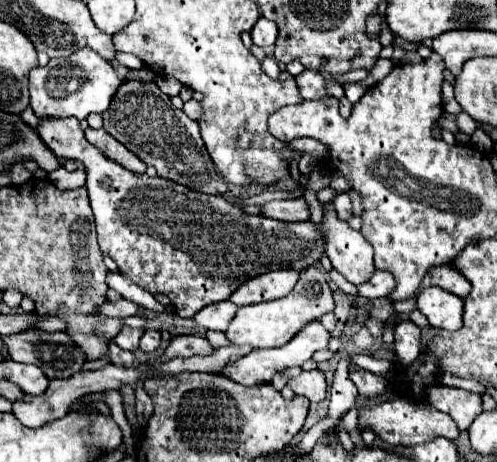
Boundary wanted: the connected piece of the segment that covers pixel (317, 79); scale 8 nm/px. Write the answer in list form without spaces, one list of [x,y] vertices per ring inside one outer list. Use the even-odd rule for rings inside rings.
[[[303,71],[301,75],[295,77],[295,81],[297,81],[299,91],[305,99],[327,99],[329,97],[327,85],[325,85],[325,79],[321,73]]]

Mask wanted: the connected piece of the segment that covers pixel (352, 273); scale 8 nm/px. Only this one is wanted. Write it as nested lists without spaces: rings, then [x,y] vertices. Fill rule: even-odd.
[[[333,201],[323,203],[323,235],[325,253],[331,259],[333,269],[355,285],[365,283],[371,277],[371,271],[375,271],[373,247],[359,231],[337,217]]]

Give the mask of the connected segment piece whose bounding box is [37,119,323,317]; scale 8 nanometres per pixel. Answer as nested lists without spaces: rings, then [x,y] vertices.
[[[39,119],[39,125],[37,125],[37,133],[41,135],[41,139],[47,143],[47,147],[51,147],[51,151],[57,155],[57,157],[63,157],[63,159],[77,159],[85,165],[85,171],[87,171],[87,193],[89,193],[89,199],[91,199],[91,207],[93,207],[93,215],[95,215],[95,225],[97,225],[97,235],[99,235],[99,243],[101,243],[101,253],[111,257],[119,271],[131,279],[133,283],[137,283],[139,287],[143,287],[145,291],[149,293],[165,293],[171,303],[175,305],[177,309],[177,315],[181,317],[193,317],[199,309],[203,309],[205,305],[211,305],[211,303],[217,303],[217,301],[225,301],[229,299],[229,295],[241,287],[241,283],[245,283],[247,279],[251,277],[257,277],[261,273],[267,273],[267,271],[273,271],[273,269],[305,269],[309,267],[311,263],[315,263],[321,253],[323,253],[323,235],[315,229],[315,225],[311,221],[305,221],[305,223],[283,223],[283,221],[275,221],[275,219],[267,219],[263,215],[245,215],[237,205],[225,201],[221,195],[205,195],[205,193],[199,193],[199,191],[193,191],[189,187],[183,187],[175,181],[169,181],[169,179],[163,179],[163,177],[149,177],[147,173],[133,173],[125,167],[121,167],[119,163],[107,159],[99,149],[95,149],[95,145],[87,143],[85,139],[85,133],[79,125],[77,119]]]

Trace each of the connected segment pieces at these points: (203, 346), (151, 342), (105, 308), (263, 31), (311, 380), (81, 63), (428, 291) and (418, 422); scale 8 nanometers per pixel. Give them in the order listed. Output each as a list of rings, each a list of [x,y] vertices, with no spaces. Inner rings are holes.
[[[177,335],[171,339],[167,351],[163,357],[193,357],[193,355],[209,355],[213,353],[213,347],[207,343],[207,339],[199,335]]]
[[[147,329],[145,335],[141,337],[141,351],[155,351],[159,349],[161,345],[161,333],[159,331],[153,331],[153,329]]]
[[[119,299],[119,301],[115,301],[115,303],[105,301],[105,305],[101,305],[99,313],[105,315],[105,317],[125,319],[125,317],[129,317],[129,315],[137,315],[137,313],[139,313],[139,305],[137,305],[137,303],[131,303],[131,301],[127,301],[127,299]]]
[[[259,17],[259,21],[251,29],[251,37],[253,37],[253,43],[259,45],[259,47],[273,45],[275,43],[275,37],[277,37],[277,25],[271,23],[269,19]]]
[[[317,369],[303,371],[299,377],[289,379],[287,387],[291,387],[295,395],[303,395],[309,401],[321,401],[321,399],[325,399],[325,377]]]
[[[81,47],[69,57],[51,59],[45,67],[33,67],[29,73],[31,109],[37,117],[77,117],[85,119],[91,113],[103,113],[125,79],[119,79],[109,61],[99,57],[89,47]]]
[[[429,285],[417,297],[417,309],[429,319],[429,325],[457,331],[463,325],[463,299]]]
[[[391,399],[391,401],[383,401],[383,403],[369,403],[369,405],[359,405],[359,419],[357,419],[357,427],[359,431],[363,431],[365,427],[369,427],[379,439],[391,443],[391,445],[415,445],[415,443],[425,443],[439,437],[447,437],[447,439],[457,439],[459,437],[459,429],[457,423],[447,415],[437,411],[431,405],[423,405],[417,401],[409,401],[409,399]]]

